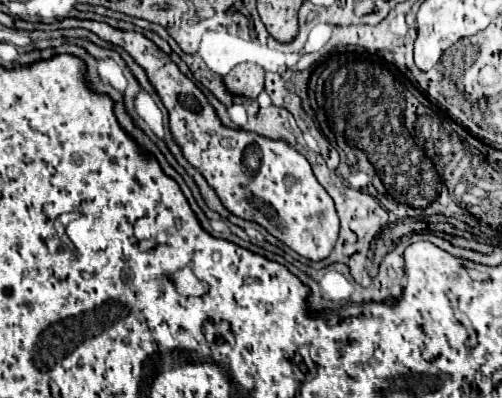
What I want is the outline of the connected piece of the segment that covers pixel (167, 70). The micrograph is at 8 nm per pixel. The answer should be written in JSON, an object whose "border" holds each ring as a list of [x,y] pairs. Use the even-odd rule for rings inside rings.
{"border":[[[64,18],[50,24],[56,28],[86,28],[102,40],[122,46],[132,58],[146,68],[150,82],[170,114],[170,128],[174,140],[180,144],[186,160],[196,166],[208,184],[218,192],[222,204],[244,220],[258,222],[272,236],[282,240],[294,252],[308,260],[326,258],[338,236],[338,216],[332,198],[316,180],[308,160],[298,154],[282,138],[266,138],[248,130],[226,128],[212,108],[206,94],[186,78],[180,68],[162,52],[150,38],[132,30],[118,30],[106,22]]]}

